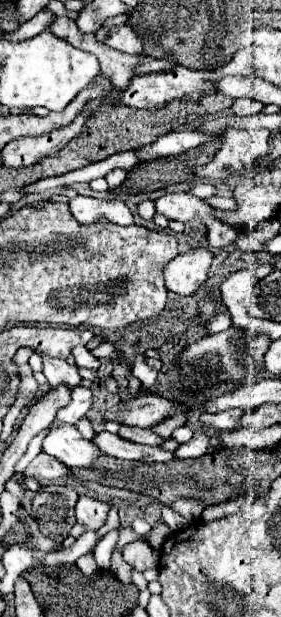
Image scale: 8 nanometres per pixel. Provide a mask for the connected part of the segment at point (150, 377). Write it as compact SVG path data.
M145 352L138 353L135 356L133 368L131 372L141 380L141 392L151 392L157 386L157 376L159 372L149 368L145 364Z

